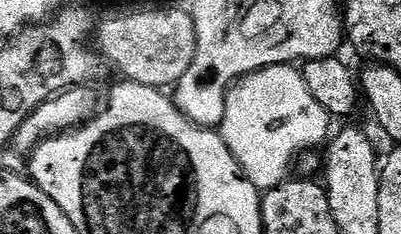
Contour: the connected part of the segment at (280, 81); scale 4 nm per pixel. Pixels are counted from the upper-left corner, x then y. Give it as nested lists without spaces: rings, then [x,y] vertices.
[[[288,64],[254,70],[228,90],[221,133],[229,152],[233,152],[237,164],[242,168],[243,177],[249,179],[260,192],[266,192],[288,181],[287,165],[291,162],[291,142],[326,143],[332,133],[331,125],[331,115],[325,112],[325,108],[321,108],[321,104],[317,104],[302,73],[294,65]]]

